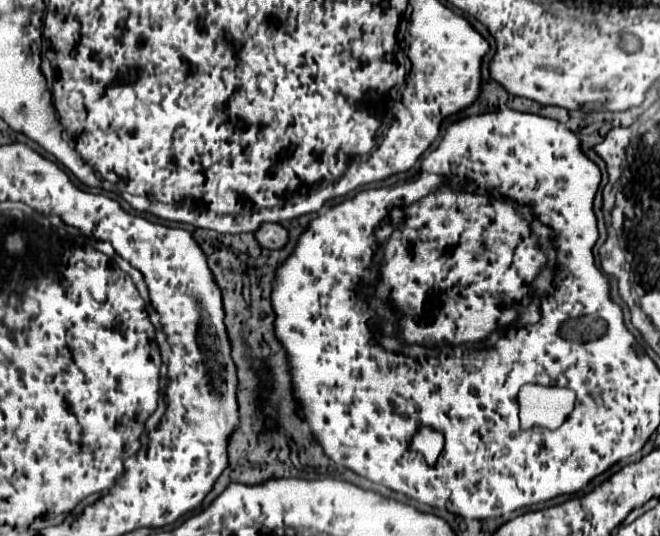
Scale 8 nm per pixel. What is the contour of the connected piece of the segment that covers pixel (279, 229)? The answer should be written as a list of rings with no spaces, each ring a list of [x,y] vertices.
[[[262,223],[254,235],[258,235],[258,243],[262,243],[262,247],[270,249],[280,249],[288,241],[288,231],[278,223]]]

